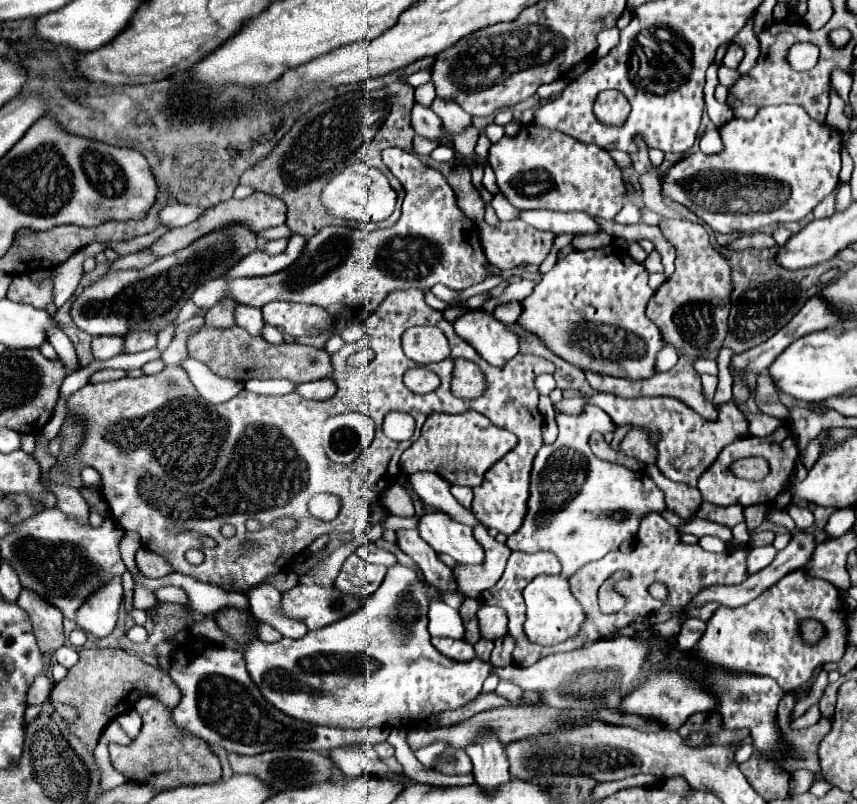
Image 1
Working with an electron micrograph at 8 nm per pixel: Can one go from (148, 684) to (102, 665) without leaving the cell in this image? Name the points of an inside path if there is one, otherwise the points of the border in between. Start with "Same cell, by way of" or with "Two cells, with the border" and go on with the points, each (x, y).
Same cell, by way of (126, 676)

